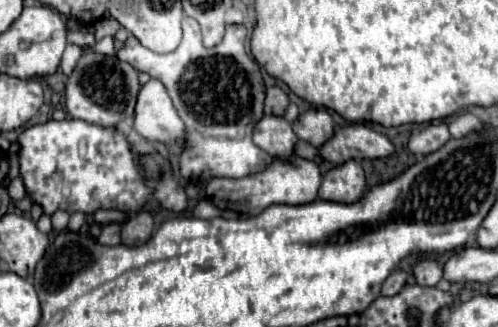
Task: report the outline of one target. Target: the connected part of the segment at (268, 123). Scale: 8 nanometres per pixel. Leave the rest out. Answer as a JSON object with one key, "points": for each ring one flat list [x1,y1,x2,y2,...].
{"points":[[264,114,256,126,252,140,256,146,266,150,274,158,288,158,294,154,294,144,298,142,292,126,282,116]]}

